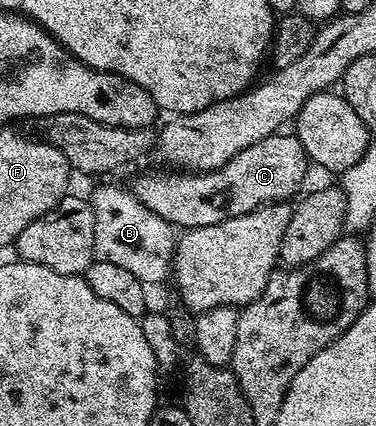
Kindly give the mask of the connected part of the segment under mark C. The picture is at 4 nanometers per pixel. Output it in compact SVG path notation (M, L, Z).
M280 132L265 136L265 140L257 140L257 144L245 148L245 152L237 152L229 164L216 170L151 170L148 174L137 175L129 189L137 200L141 200L141 204L145 204L145 208L149 208L149 212L157 212L161 220L192 230L198 226L221 224L221 220L248 214L268 202L287 202L291 197L294 199L307 178L307 166L309 159L301 140L294 133Z

